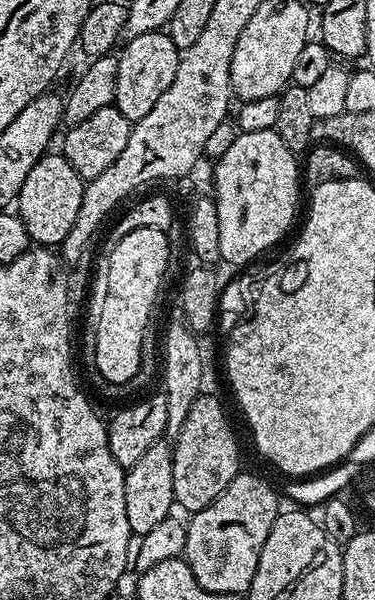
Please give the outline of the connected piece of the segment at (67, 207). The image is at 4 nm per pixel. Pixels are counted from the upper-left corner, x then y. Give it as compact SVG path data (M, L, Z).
M46 153L37 159L16 196L16 213L22 218L30 240L47 249L53 248L53 243L65 242L76 223L76 213L80 211L83 186L83 179L61 153Z

